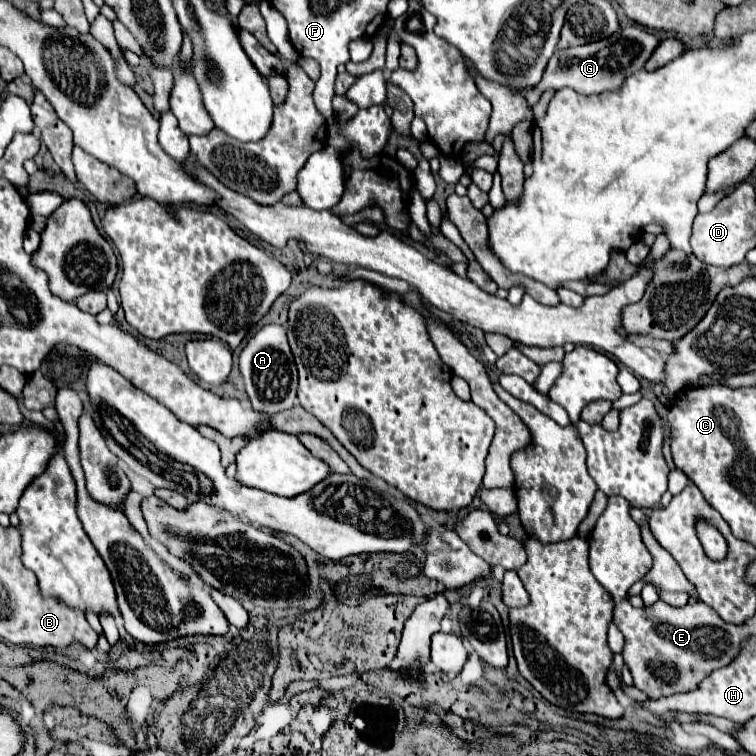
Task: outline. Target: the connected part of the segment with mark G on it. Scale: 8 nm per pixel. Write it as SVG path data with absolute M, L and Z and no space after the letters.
M628 25L626 29L620 29L618 33L614 33L612 37L600 39L596 43L588 43L582 47L570 47L570 49L558 49L552 55L542 81L532 89L522 91L522 95L528 99L530 105L534 105L538 101L540 93L548 87L556 87L556 89L572 87L574 91L584 93L584 95L614 91L622 85L622 81L628 75L632 75L644 67L644 63L650 59L650 55L658 47L658 43L660 43L660 37L656 33L652 33L644 27Z

